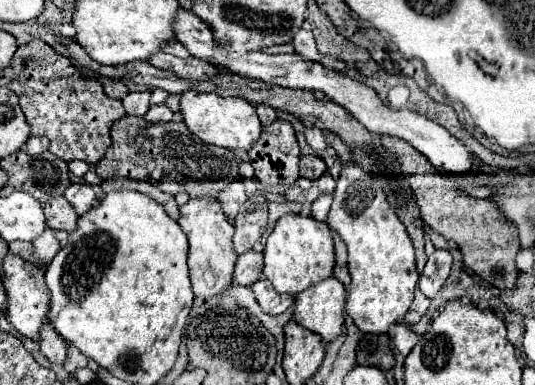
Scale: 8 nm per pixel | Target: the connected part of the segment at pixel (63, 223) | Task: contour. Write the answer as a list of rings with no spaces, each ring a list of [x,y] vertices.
[[[64,196],[50,198],[44,204],[44,214],[46,214],[46,224],[54,230],[66,230],[72,232],[76,228],[78,216],[74,214],[74,208],[66,202]]]

